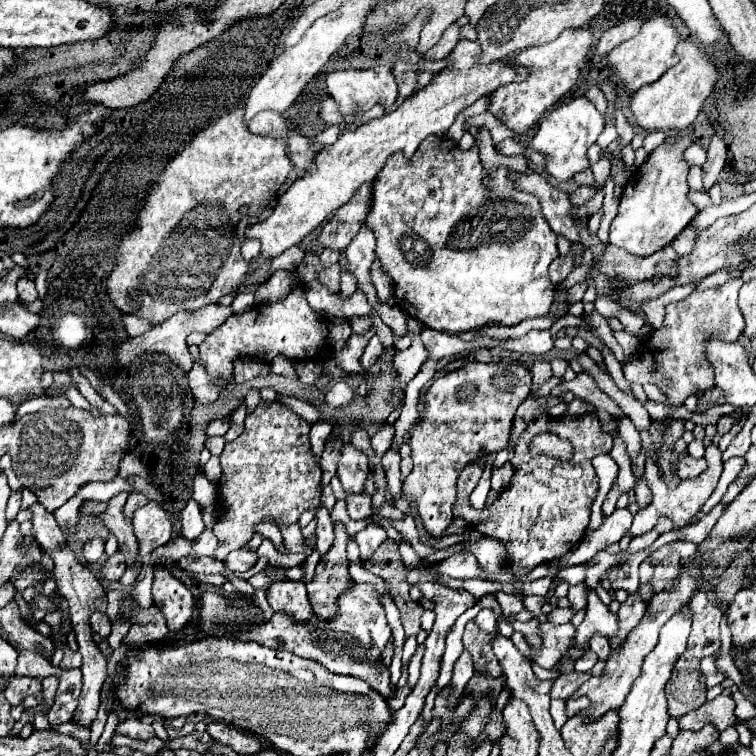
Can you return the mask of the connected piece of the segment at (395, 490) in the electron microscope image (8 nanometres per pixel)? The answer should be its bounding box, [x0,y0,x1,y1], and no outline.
[382,438,402,500]

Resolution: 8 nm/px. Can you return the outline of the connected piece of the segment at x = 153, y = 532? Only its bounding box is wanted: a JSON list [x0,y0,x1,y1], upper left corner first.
[132,502,172,556]

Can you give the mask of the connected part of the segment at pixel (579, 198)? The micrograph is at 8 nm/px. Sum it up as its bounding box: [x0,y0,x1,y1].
[570,186,597,206]

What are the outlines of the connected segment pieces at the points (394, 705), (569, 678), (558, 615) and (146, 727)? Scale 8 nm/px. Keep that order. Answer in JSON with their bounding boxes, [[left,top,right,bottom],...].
[[387,686,410,712],[550,662,604,700],[547,607,575,625],[116,718,154,740]]

